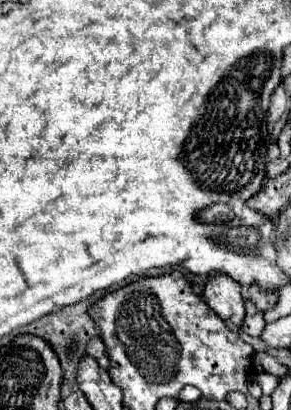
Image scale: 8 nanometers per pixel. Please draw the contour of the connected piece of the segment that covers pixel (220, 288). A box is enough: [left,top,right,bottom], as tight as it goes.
[203,273,245,327]

